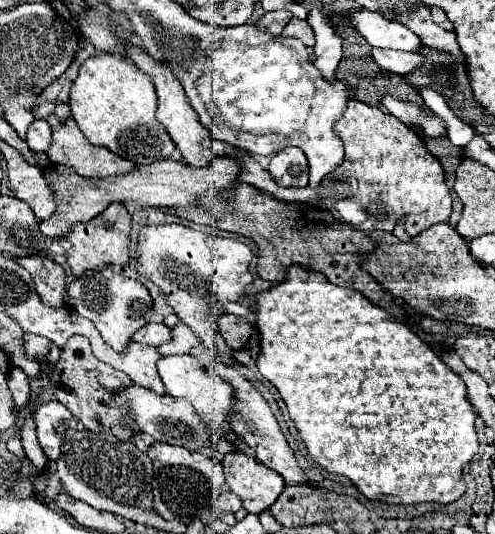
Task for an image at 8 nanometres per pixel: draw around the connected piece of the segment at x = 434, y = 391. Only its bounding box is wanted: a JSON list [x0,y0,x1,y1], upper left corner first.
[254,266,478,504]

